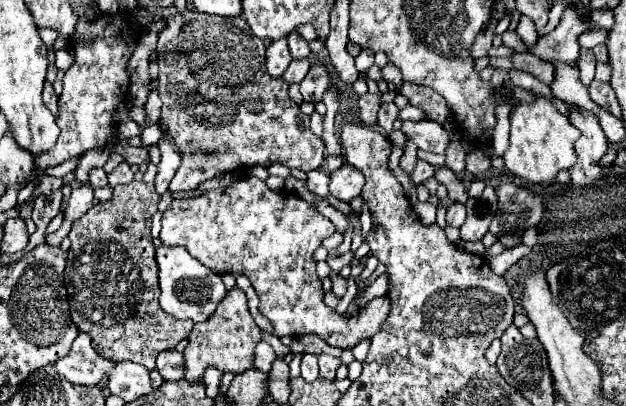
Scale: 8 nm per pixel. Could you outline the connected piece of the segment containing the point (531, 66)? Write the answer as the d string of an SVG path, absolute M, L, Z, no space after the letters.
M514 53L512 57L504 57L504 59L492 59L490 61L494 67L504 67L508 69L510 65L520 69L520 71L526 71L530 75L534 75L536 79L544 81L546 85L550 85L554 81L554 65L532 55L532 53Z

